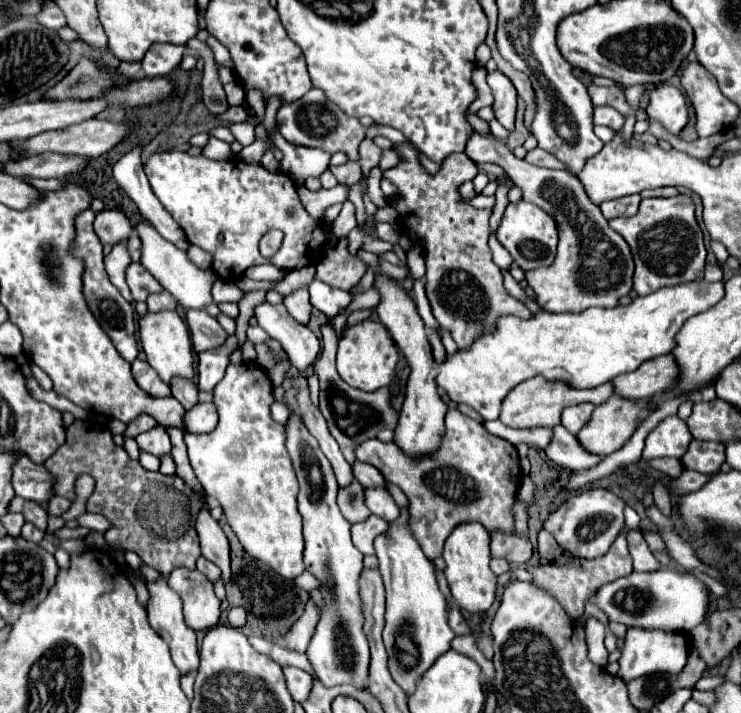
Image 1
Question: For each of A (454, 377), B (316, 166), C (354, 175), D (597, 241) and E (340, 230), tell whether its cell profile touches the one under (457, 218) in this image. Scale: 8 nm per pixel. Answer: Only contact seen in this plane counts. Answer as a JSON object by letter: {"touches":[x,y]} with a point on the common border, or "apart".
{"A":{"touches":[494,328]},"B":"apart","C":"apart","D":{"touches":[469,157]},"E":"apart"}

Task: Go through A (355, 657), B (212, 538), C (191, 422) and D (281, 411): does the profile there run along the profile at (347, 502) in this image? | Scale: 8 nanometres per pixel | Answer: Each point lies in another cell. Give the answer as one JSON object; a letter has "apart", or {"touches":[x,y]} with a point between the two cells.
{"A":{"touches":[340,508]},"B":"apart","C":"apart","D":"apart"}

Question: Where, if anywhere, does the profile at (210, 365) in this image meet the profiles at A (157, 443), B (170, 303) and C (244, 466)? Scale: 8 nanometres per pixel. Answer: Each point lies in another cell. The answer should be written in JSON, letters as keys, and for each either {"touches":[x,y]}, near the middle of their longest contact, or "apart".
{"A":"apart","B":"apart","C":{"touches":[222,378]}}

